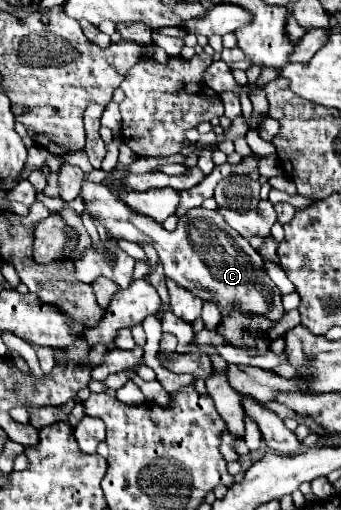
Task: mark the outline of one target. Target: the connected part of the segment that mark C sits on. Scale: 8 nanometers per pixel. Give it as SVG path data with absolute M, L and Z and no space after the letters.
M82 182L80 196L84 202L84 210L90 214L96 226L102 226L116 240L130 240L136 244L150 244L156 248L164 272L168 278L176 280L184 288L190 288L202 300L216 300L220 304L220 314L226 314L230 308L242 308L244 312L262 312L270 316L270 320L280 320L284 316L282 294L276 284L264 272L262 256L238 234L230 228L216 210L198 208L198 244L192 236L194 220L190 216L182 216L176 230L168 232L150 216L134 212L128 204L118 200L104 184L98 182Z

